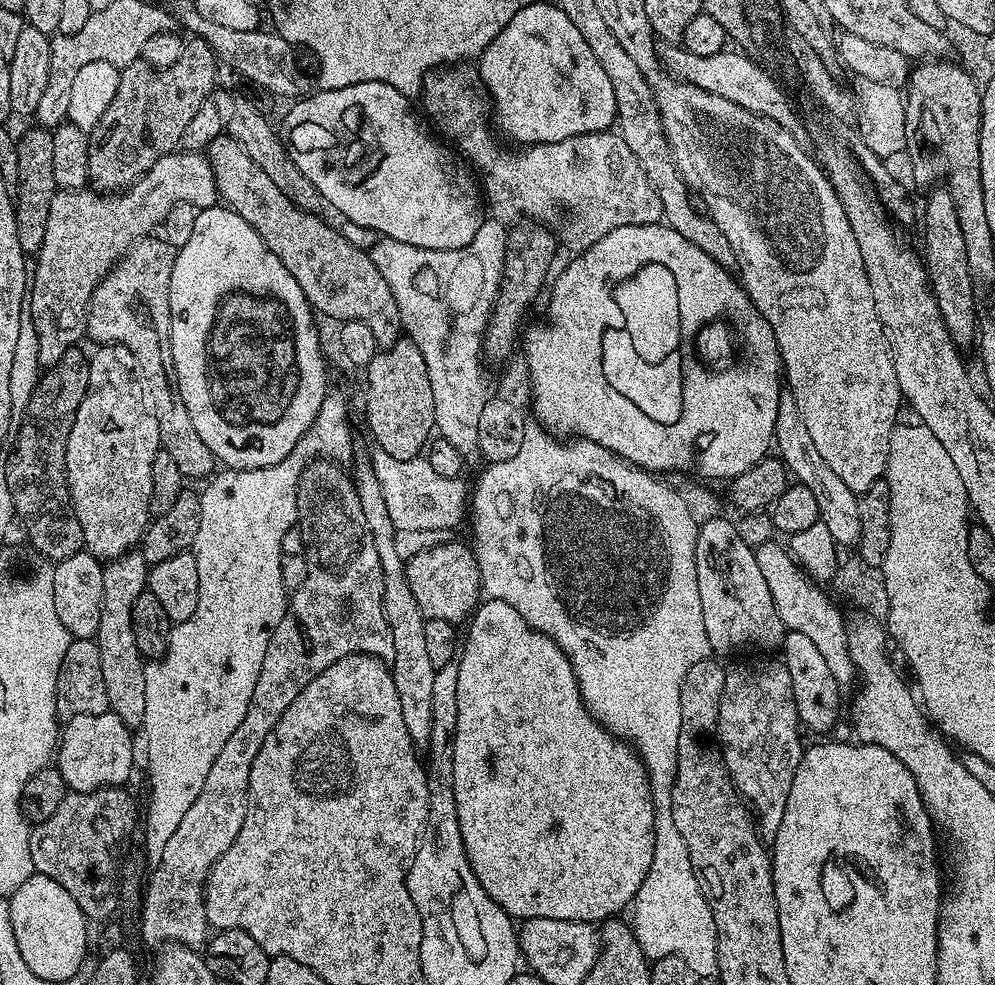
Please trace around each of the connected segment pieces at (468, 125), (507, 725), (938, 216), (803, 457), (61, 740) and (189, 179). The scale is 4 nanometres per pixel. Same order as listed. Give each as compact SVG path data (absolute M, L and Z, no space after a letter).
M457 62L429 71L424 77L423 100L429 118L440 127L439 135L449 136L444 138L451 141L455 151L479 173L482 196L491 219L498 220L505 226L512 226L525 218L531 218L549 229L557 241L563 247L565 244L572 254L585 252L590 246L594 246L594 242L598 242L598 238L606 238L610 230L618 230L618 226L658 224L663 221L662 201L654 186L650 186L646 170L642 170L638 158L634 158L634 150L626 146L619 131L588 132L584 136L566 138L562 142L534 144L516 150L520 152L507 152L496 141L497 133L490 123L494 109L490 103L488 88L480 77L479 67L468 62Z
M485 599L472 613L466 627L468 633L465 636L463 633L462 647L458 652L458 726L452 743L452 789L456 817L460 823L460 837L472 872L490 899L503 912L521 921L530 918L558 918L603 922L619 917L620 911L623 908L625 911L636 899L638 886L642 886L654 858L656 807L652 801L652 787L648 785L648 769L644 767L639 751L617 736L612 736L588 713L566 654L562 654L562 650L549 636L531 628L526 618L514 610L514 606L506 606L506 602L501 600Z
M936 186L931 189L928 201L924 204L924 248L922 259L924 268L928 272L928 282L932 286L932 293L938 302L940 317L944 319L946 330L956 344L957 349L965 350L977 343L978 324L976 328L976 291L977 285L970 274L970 262L966 258L966 241L962 238L962 225L958 222L958 210L954 210L954 198L950 198L948 189Z
M784 390L780 393L778 402L778 418L776 419L776 434L774 437L774 448L779 459L784 461L784 467L794 475L795 483L806 486L814 494L818 502L819 523L830 530L830 538L834 538L837 546L844 544L855 545L860 539L860 519L858 518L858 496L852 492L830 466L818 454L814 441L810 439L810 433L806 431L806 422L802 422L802 414L798 414L798 406L794 402L792 393Z
M111 710L102 714L82 714L73 716L63 725L58 736L58 751L54 756L55 767L60 769L62 778L74 792L97 792L100 788L127 785L128 775L132 772L132 736L129 725L118 718Z
M196 150L174 151L158 158L158 162L150 166L145 176L115 194L101 194L96 190L57 190L50 202L50 215L46 217L46 238L42 238L42 246L34 256L36 270L34 268L30 274L30 311L38 314L43 322L85 321L88 318L88 303L91 302L92 295L97 295L99 283L106 278L106 274L112 271L119 260L124 259L124 255L136 243L155 233L178 202L188 202L197 210L217 207L216 172L208 163L207 155Z

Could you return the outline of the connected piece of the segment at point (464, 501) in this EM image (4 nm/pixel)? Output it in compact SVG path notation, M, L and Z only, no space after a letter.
M379 450L373 453L370 463L382 486L382 498L397 533L440 532L443 528L454 527L463 516L465 519L470 504L470 488L463 484L463 479L443 477L426 458L399 460Z

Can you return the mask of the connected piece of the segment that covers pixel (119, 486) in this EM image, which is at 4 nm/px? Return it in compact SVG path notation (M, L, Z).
M111 347L100 348L97 352L95 349L91 353L86 398L76 429L71 431L65 462L68 494L72 497L74 514L82 526L84 548L101 562L125 556L144 539L144 532L150 523L150 470L154 467L154 454L161 451L158 422L146 403L144 385L140 383L137 373L129 365L129 369L124 365L125 357L121 349Z

